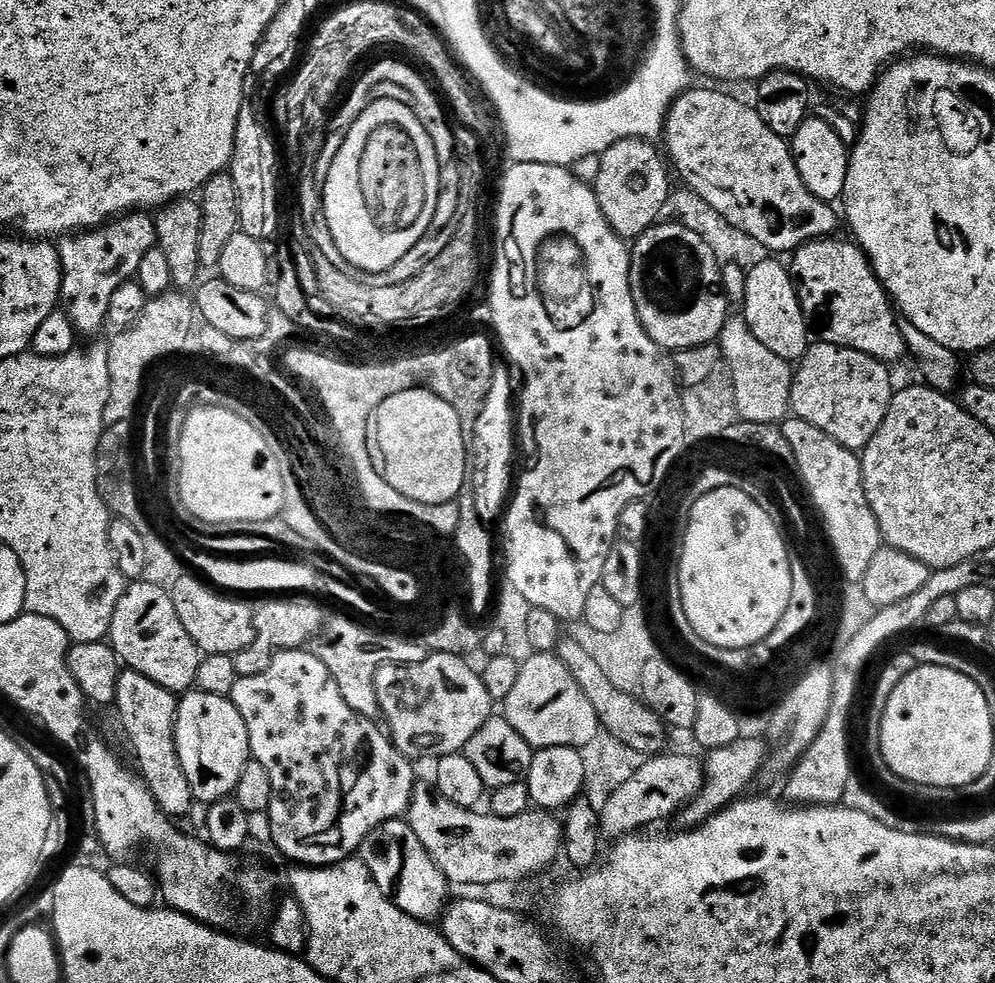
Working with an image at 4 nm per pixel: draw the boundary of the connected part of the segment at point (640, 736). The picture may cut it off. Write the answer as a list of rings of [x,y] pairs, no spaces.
[[[571,638],[561,639],[554,649],[554,655],[563,662],[566,670],[570,670],[570,674],[574,678],[574,682],[578,682],[582,694],[586,694],[590,706],[594,706],[596,716],[600,719],[600,727],[607,735],[618,738],[618,742],[630,746],[630,750],[639,752],[644,758],[654,757],[665,751],[666,725],[643,704],[642,700],[627,692],[620,692],[613,682],[602,674],[601,667],[586,654],[578,642]]]

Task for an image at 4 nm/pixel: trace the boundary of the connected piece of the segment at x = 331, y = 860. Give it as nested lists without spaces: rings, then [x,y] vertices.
[[[295,648],[275,653],[267,668],[261,668],[258,674],[237,676],[230,698],[238,706],[242,722],[246,722],[252,759],[262,762],[266,774],[270,774],[272,797],[267,813],[272,844],[282,855],[296,860],[292,862],[300,866],[341,864],[359,853],[361,842],[379,824],[399,820],[407,813],[418,784],[412,773],[413,761],[403,756],[385,733],[380,733],[376,720],[368,720],[346,706],[338,682],[310,650]]]

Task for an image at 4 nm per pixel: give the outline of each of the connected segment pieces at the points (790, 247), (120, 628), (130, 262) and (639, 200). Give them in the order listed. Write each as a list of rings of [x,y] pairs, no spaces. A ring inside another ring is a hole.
[[[695,86],[685,90],[668,109],[668,117],[664,120],[662,144],[675,175],[680,175],[685,180],[683,183],[705,199],[710,206],[714,206],[727,222],[751,238],[758,239],[772,254],[795,253],[797,248],[801,248],[809,240],[831,237],[835,233],[832,231],[842,224],[837,209],[835,212],[832,209],[835,207],[829,201],[814,198],[814,194],[806,190],[806,182],[802,182],[802,174],[798,174],[798,166],[792,157],[789,141],[774,134],[774,130],[770,130],[770,126],[762,122],[757,109],[736,102],[724,90],[715,92],[712,88]]]
[[[132,582],[125,587],[124,596],[114,610],[112,649],[131,671],[150,678],[150,682],[158,682],[166,690],[183,694],[196,683],[202,653],[190,634],[186,634],[186,626],[182,626],[182,618],[174,610],[171,591],[156,584],[140,583],[144,582]]]
[[[137,210],[115,217],[99,228],[90,228],[83,232],[69,234],[59,241],[60,269],[64,277],[60,287],[60,304],[62,311],[70,318],[73,328],[81,337],[96,336],[108,324],[108,311],[111,299],[123,284],[129,283],[135,277],[136,271],[142,266],[142,258],[157,247],[156,222],[147,211]]]
[[[619,140],[599,155],[601,170],[594,183],[596,197],[612,228],[625,242],[634,242],[657,224],[662,206],[674,191],[669,165],[656,147],[650,140]]]

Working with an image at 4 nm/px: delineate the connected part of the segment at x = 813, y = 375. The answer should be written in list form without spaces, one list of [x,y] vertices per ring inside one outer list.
[[[816,342],[799,361],[792,378],[791,415],[818,426],[843,448],[859,453],[878,434],[894,395],[889,365],[858,350]]]

